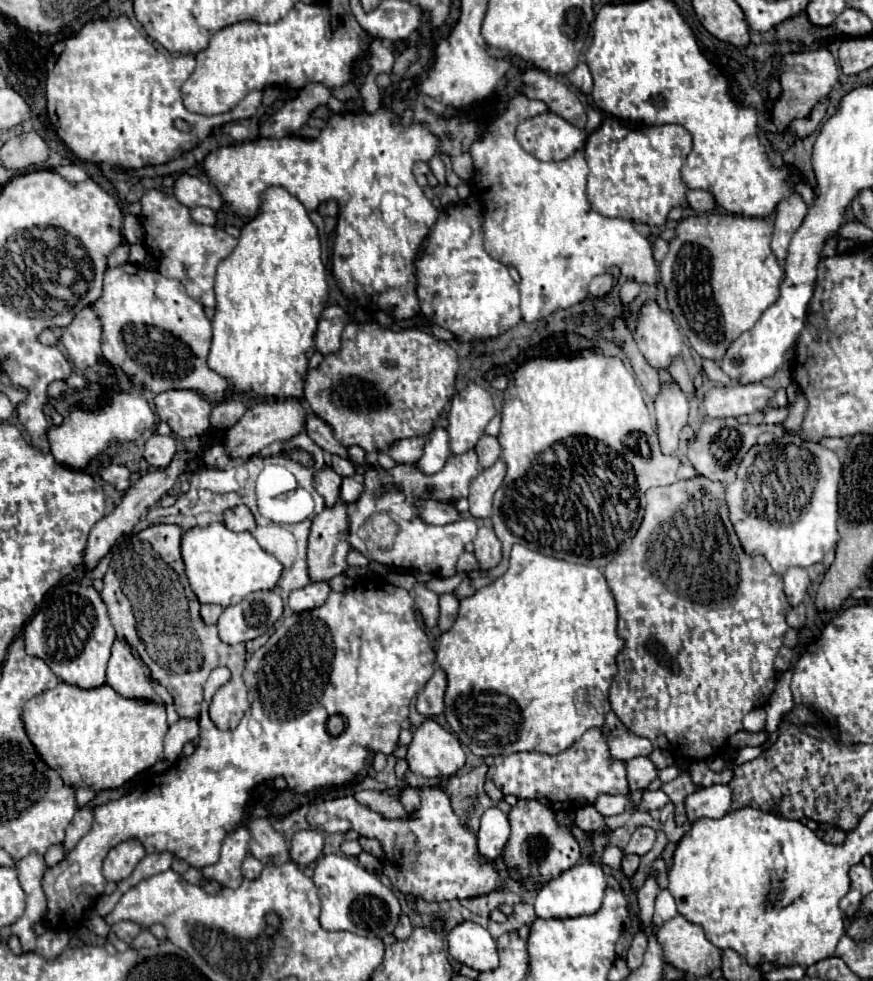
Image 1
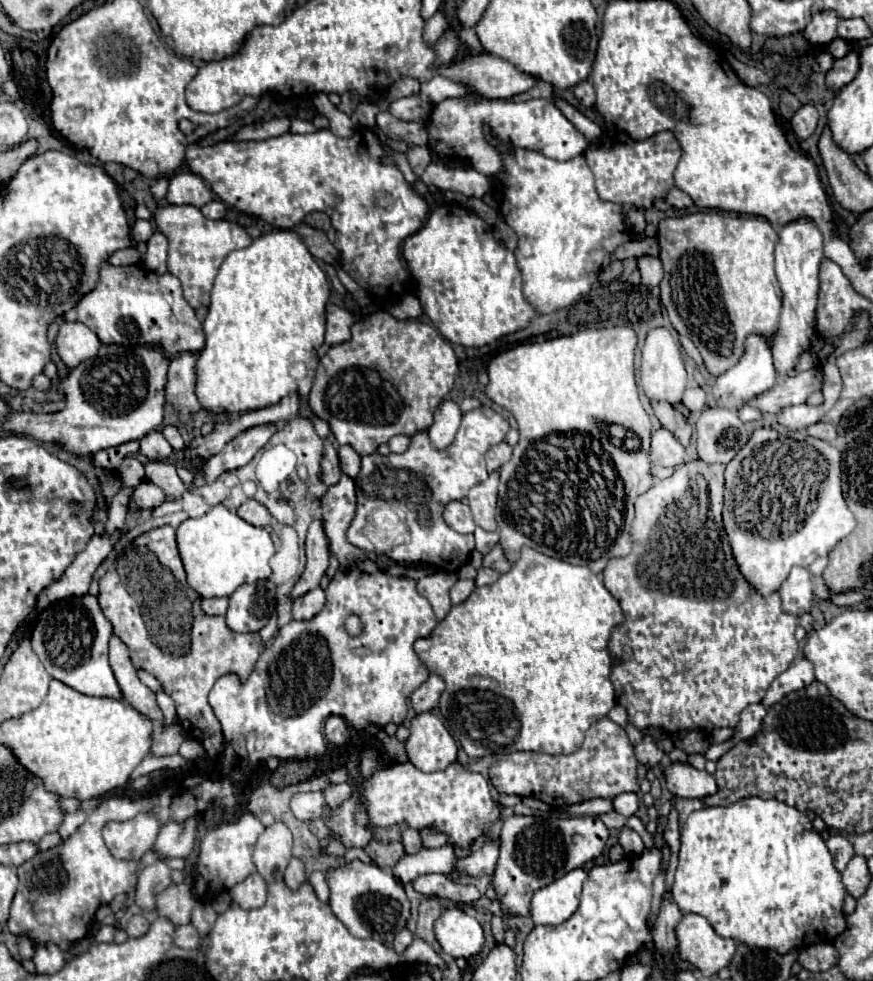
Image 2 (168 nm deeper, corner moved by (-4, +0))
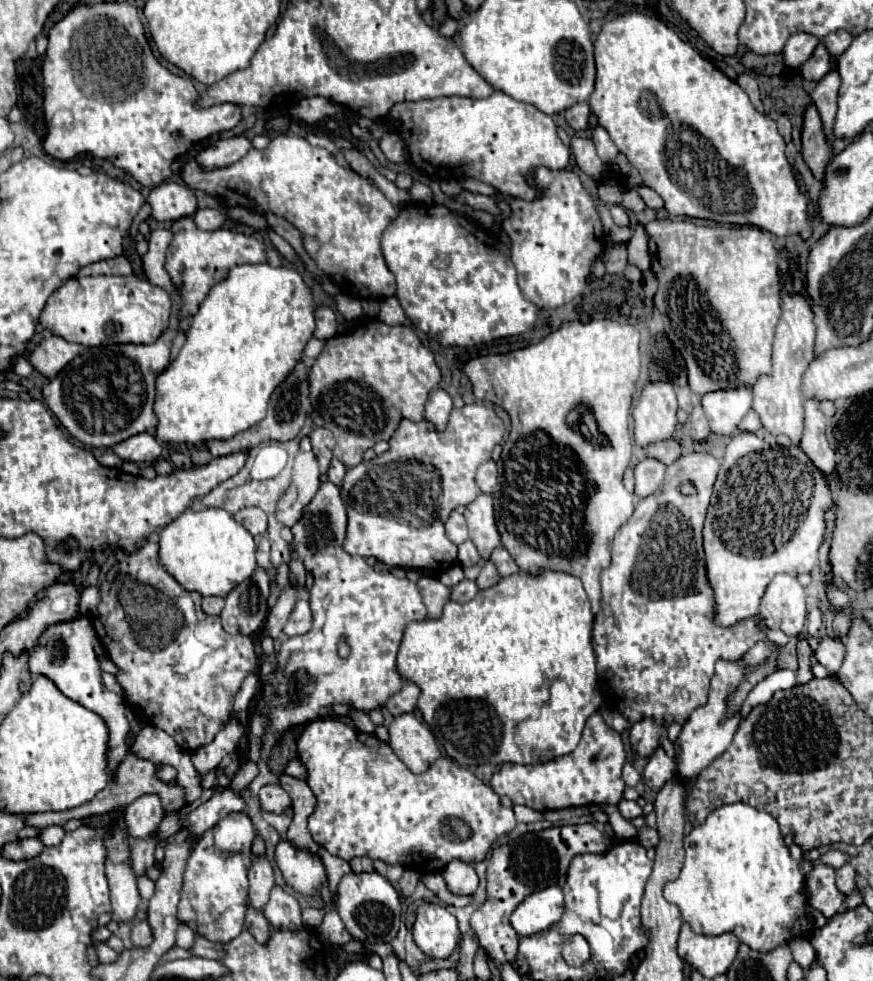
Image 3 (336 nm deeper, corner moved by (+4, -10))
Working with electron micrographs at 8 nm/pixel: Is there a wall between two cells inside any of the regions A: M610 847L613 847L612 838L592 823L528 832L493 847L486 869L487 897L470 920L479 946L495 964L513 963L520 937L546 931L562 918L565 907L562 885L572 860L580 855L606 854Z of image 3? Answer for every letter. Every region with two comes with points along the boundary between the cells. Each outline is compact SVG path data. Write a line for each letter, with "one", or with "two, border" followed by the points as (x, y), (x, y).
A: two, border (561, 886), (559, 884), (551, 885), (533, 891), (509, 915), (511, 926), (519, 937)

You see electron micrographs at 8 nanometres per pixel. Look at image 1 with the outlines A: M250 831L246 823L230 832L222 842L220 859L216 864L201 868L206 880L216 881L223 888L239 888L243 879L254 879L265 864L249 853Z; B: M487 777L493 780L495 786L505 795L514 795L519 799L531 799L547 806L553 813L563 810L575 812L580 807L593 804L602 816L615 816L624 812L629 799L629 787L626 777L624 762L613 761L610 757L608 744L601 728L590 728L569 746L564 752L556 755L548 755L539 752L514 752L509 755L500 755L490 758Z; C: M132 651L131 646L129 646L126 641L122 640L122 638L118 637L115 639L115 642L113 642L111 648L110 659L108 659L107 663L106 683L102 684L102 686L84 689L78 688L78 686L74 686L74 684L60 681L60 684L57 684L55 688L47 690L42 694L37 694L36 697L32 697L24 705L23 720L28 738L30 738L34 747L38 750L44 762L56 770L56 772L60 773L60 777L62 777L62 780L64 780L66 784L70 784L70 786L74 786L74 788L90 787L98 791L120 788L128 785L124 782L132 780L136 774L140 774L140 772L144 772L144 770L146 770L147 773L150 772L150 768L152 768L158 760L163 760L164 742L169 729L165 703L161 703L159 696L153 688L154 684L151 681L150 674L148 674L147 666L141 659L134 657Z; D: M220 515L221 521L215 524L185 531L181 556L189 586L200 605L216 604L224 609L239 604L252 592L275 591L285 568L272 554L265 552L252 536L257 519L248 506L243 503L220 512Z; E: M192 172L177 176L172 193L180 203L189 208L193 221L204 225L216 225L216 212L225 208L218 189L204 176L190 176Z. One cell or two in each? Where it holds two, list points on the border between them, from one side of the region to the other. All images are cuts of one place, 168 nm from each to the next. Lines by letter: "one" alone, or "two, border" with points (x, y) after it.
A: two, border (248, 852), (240, 866), (243, 878)
B: two, border (626, 795), (601, 793), (593, 801), (594, 804)
C: two, border (105, 683), (125, 697), (158, 700)
D: two, border (220, 521), (230, 530), (236, 532), (249, 531), (251, 533)
E: two, border (189, 209), (204, 206), (209, 207), (215, 213)

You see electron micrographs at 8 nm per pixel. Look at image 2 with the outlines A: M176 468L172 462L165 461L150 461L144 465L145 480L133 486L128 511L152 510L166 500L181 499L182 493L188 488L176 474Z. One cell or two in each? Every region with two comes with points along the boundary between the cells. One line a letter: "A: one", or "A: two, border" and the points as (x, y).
A: two, border (145, 479), (156, 483), (164, 491), (167, 499)

